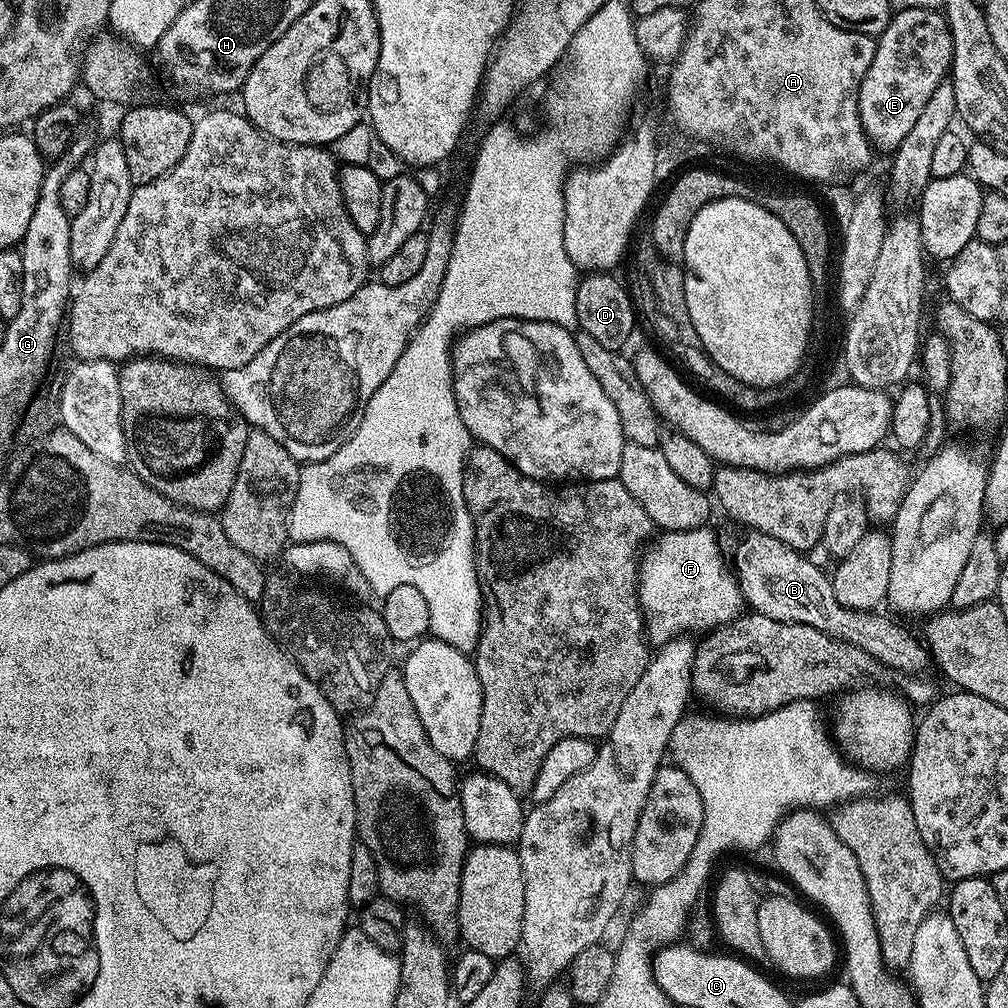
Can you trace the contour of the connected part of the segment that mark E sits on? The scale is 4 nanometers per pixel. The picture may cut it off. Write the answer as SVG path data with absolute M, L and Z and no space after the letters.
M904 8L893 11L892 21L886 26L886 30L876 40L876 54L874 62L870 64L870 70L866 72L866 78L862 80L860 93L858 94L858 114L868 136L868 143L873 149L880 148L887 154L895 153L896 147L910 134L914 122L922 114L926 102L934 95L934 90L949 79L952 70L952 34L948 29L948 19L943 11L932 8Z

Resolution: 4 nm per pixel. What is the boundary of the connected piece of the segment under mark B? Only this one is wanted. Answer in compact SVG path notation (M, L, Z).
M751 530L743 533L736 548L734 571L745 605L751 611L778 622L794 622L802 626L814 626L822 634L830 634L839 640L850 642L874 657L881 665L886 664L900 674L924 674L929 671L930 657L927 647L916 640L888 616L879 611L859 612L850 610L834 598L834 586L829 573L823 572L805 553L778 542L761 532Z

